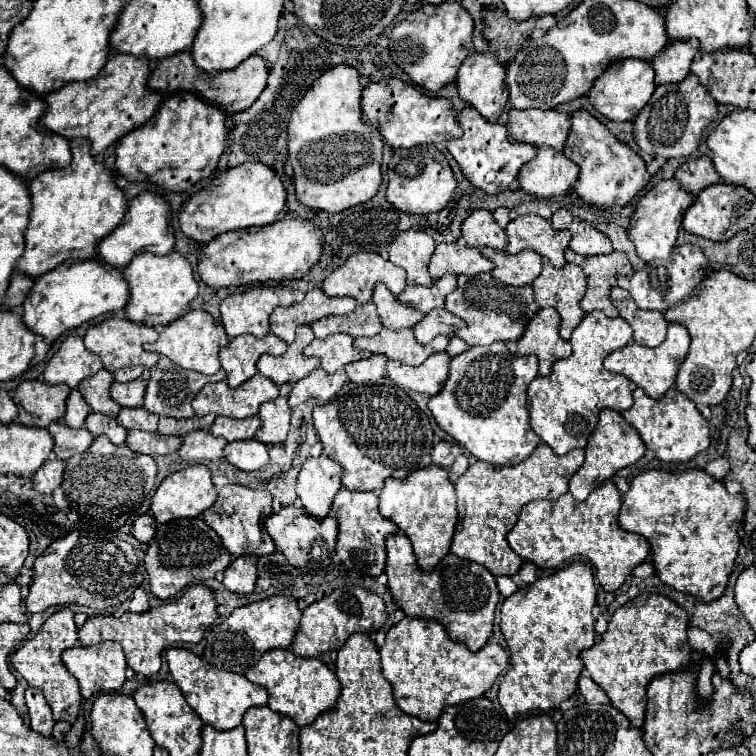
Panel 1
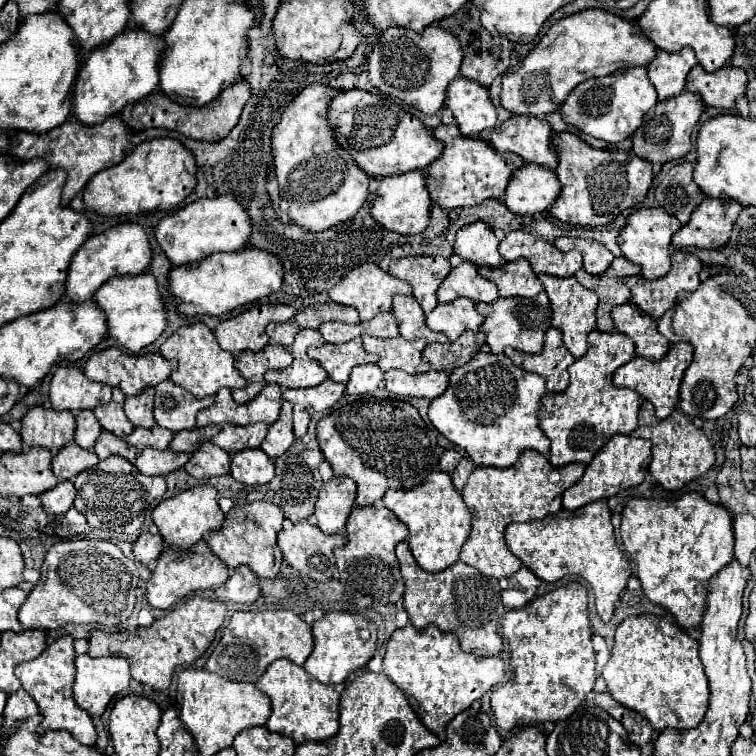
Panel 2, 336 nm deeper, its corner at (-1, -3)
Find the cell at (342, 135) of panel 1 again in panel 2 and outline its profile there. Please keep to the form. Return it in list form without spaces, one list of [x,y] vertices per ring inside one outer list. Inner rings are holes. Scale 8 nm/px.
[[[313,83],[305,87],[285,109],[273,131],[273,159],[281,189],[281,209],[303,229],[325,231],[341,221],[351,219],[369,197],[369,175],[337,143],[327,109],[339,91]]]

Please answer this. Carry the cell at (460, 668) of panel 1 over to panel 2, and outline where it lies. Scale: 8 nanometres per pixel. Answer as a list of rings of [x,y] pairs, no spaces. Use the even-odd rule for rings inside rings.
[[[431,623],[425,629],[407,625],[391,635],[385,647],[383,673],[389,675],[391,681],[403,691],[421,723],[441,741],[445,741],[445,725],[457,713],[465,711],[473,701],[481,699],[491,687],[499,685],[505,669],[501,657],[465,653],[459,647],[455,633],[443,633]]]

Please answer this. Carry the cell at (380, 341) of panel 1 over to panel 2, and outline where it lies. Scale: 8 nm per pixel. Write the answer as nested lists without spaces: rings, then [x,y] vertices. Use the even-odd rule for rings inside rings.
[[[363,335],[363,347],[367,353],[379,355],[377,365],[383,371],[389,369],[403,369],[407,373],[425,373],[431,369],[431,365],[421,357],[421,351],[425,349],[425,339],[407,341],[403,337],[393,339],[375,339],[371,335]]]

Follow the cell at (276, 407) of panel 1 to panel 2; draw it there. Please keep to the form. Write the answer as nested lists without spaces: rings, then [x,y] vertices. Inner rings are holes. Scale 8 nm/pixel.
[[[283,401],[279,419],[269,427],[269,433],[261,443],[261,449],[273,459],[283,455],[285,449],[289,449],[293,439],[295,439],[293,427],[291,427],[291,407],[293,405],[289,405],[289,401]]]

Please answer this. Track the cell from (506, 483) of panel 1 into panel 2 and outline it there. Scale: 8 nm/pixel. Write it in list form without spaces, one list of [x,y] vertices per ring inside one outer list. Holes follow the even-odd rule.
[[[523,451],[513,467],[477,467],[469,475],[465,489],[461,491],[465,505],[469,507],[473,521],[471,533],[461,549],[459,559],[471,567],[477,567],[487,577],[511,577],[521,569],[521,561],[507,549],[503,531],[513,521],[535,521],[553,515],[561,509],[565,489],[583,477],[583,463],[569,463],[553,467],[549,459],[537,451]]]

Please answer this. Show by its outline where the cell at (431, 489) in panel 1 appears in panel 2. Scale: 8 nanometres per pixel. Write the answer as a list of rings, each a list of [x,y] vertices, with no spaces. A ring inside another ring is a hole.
[[[435,471],[425,483],[407,491],[385,491],[383,505],[407,525],[411,553],[425,571],[443,571],[459,559],[459,551],[469,537],[471,513],[463,503],[461,493],[453,489],[447,473]]]

